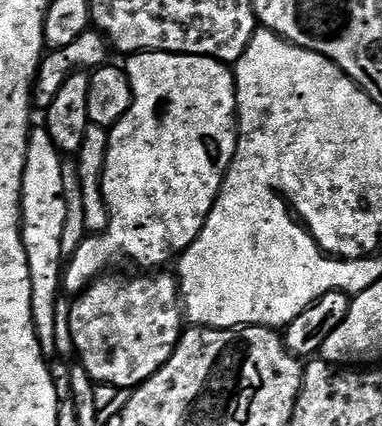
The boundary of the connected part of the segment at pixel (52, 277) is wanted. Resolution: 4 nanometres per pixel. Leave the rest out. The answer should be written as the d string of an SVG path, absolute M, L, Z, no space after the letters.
M45 127L34 128L29 135L29 150L21 188L21 238L27 251L27 263L31 271L31 311L35 323L35 335L46 355L56 354L55 313L59 309L57 296L63 293L63 258L61 256L61 240L63 239L63 223L67 223L67 203L63 191L63 155L52 141Z

